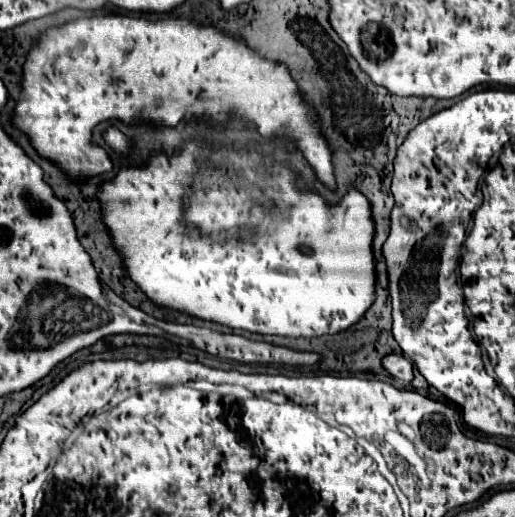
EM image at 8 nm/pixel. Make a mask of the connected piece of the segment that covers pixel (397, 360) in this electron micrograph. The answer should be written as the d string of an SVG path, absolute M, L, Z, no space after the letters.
M385 355L381 359L381 363L395 379L399 379L403 383L409 383L413 379L413 363L407 357L403 357L403 355Z

